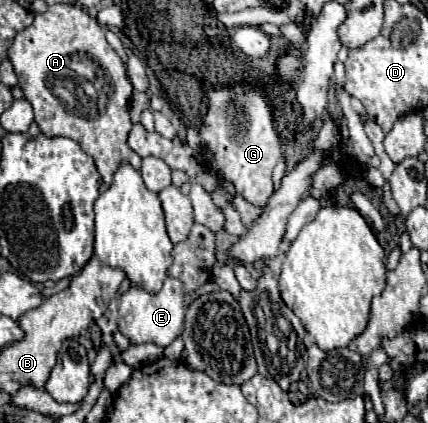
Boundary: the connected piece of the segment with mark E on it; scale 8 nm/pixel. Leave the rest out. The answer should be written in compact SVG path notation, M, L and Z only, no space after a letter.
M167 276L161 292L155 294L155 296L151 296L149 292L133 286L133 288L129 288L129 290L119 298L119 316L117 316L119 332L129 338L131 346L143 344L143 342L153 342L153 344L165 348L165 346L169 346L175 338L181 336L185 310L187 310L187 308L185 308L183 284L181 284L177 278L173 278L173 276Z

